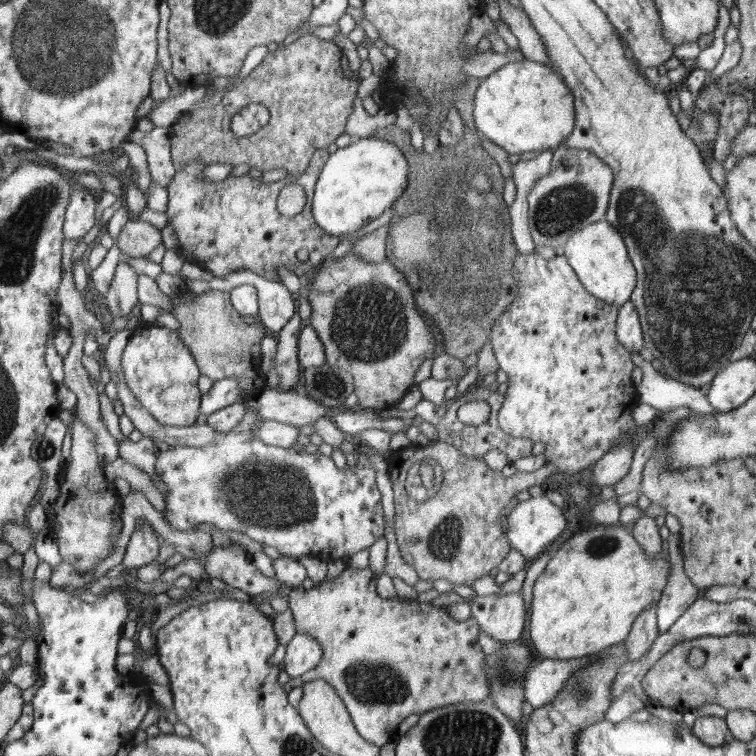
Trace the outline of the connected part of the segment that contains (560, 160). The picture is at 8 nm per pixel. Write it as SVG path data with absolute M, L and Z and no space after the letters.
M562 146L562 148L556 148L553 152L553 157L551 160L550 170L535 182L532 190L530 190L527 196L528 203L528 226L530 227L530 233L532 233L532 240L534 240L535 251L533 254L537 253L539 247L551 247L556 249L557 247L564 247L570 236L581 229L587 228L590 224L600 221L607 215L607 208L610 206L611 190L614 186L614 170L611 165L608 165L600 157L596 156L596 153L586 149L568 148L568 146Z

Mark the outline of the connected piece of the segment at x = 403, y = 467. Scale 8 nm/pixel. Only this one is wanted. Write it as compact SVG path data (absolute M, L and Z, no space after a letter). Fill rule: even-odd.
M435 440L430 445L404 448L395 453L389 463L390 480L394 491L394 527L402 558L414 567L422 580L435 581L445 578L453 585L466 586L472 586L476 580L484 578L492 568L498 567L503 562L506 554L510 554L510 540L508 536L504 536L504 526L502 526L504 506L510 504L510 500L522 490L528 490L532 486L544 486L543 482L558 472L556 465L552 461L547 461L541 468L533 472L516 471L512 476L504 477L500 471L490 470L482 462L482 458L466 456L451 443L440 440ZM428 457L442 460L444 478L432 499L416 501L409 496L405 489L406 477L413 464L416 464L421 458Z

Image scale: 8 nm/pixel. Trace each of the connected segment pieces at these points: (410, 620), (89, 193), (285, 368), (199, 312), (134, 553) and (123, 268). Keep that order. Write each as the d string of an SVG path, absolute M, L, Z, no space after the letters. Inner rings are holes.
M350 566L336 576L330 581L324 581L313 589L308 589L302 592L298 592L294 589L288 593L288 602L290 610L292 610L292 616L294 616L294 624L296 624L296 634L310 634L314 636L316 640L320 642L322 649L322 657L320 658L320 664L308 672L304 672L302 676L299 677L299 683L310 683L312 680L326 680L328 684L335 687L337 693L339 693L340 698L343 700L343 704L347 708L347 712L350 714L351 719L354 721L355 728L358 730L359 734L370 744L381 748L390 738L392 734L396 732L398 724L410 715L421 715L428 711L432 711L436 708L444 708L447 705L467 702L478 702L484 701L484 698L488 698L488 687L491 688L491 678L488 677L488 672L486 672L486 656L482 652L482 648L478 646L478 631L479 622L472 618L471 616L460 622L450 618L448 612L444 608L436 608L433 604L418 604L416 601L406 604L406 602L400 602L400 598L394 598L394 604L388 602L388 599L383 599L378 592L376 592L377 574L372 572L370 567L364 569L352 569Z
M80 186L72 191L64 224L64 236L68 240L82 240L95 226L97 202L98 195L90 189Z
M298 312L280 329L278 349L274 356L275 374L280 378L271 385L278 392L298 391L302 383L302 367L299 364L298 336L302 320Z
M210 290L200 295L191 295L188 291L176 298L169 315L168 322L180 323L180 338L191 348L196 364L200 364L200 373L208 376L214 382L236 378L240 386L240 402L245 402L250 396L257 395L268 384L267 375L261 372L260 342L266 330L259 324L246 324L238 316L238 310L230 304L228 294L218 290Z
M136 524L122 561L127 568L138 568L153 563L158 558L159 542L150 525Z
M120 260L116 268L113 282L105 295L107 310L114 317L130 318L138 312L138 274L130 264Z

